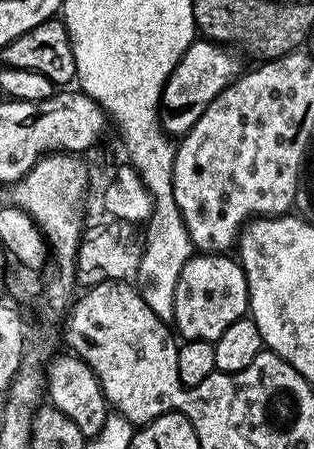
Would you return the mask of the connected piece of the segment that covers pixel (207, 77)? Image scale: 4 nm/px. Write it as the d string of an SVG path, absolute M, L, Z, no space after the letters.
M204 38L194 39L192 46L185 51L183 58L175 66L171 78L163 86L159 105L162 129L170 137L180 138L199 122L203 110L215 102L215 98L226 86L233 83L243 71L243 65L237 61L238 53L226 45L215 44Z

